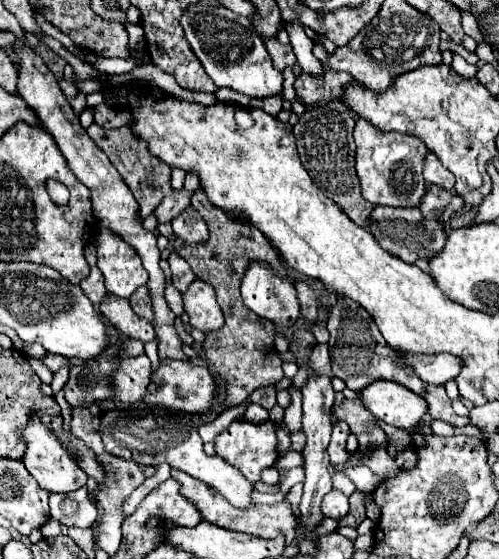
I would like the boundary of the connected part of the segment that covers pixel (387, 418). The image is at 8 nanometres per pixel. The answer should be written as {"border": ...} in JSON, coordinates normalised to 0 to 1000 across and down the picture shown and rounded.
{"border":[[[743,683],[719,708],[752,748],[804,769],[828,769],[856,741],[856,719],[796,683]]]}

